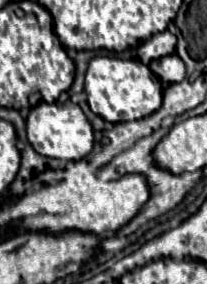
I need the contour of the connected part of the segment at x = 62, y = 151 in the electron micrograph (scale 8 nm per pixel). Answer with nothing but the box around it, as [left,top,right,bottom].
[27,101,93,161]

